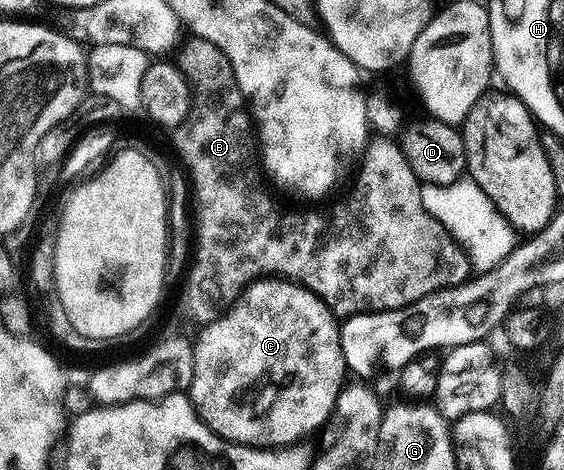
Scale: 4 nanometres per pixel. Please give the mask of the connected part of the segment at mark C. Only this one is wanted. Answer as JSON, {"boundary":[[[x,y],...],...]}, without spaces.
{"boundary":[[[259,278],[251,281],[238,295],[238,299],[222,315],[217,316],[211,324],[201,325],[199,332],[202,333],[199,334],[198,340],[196,336],[193,341],[194,369],[192,370],[192,382],[188,389],[188,395],[196,414],[217,436],[231,440],[234,444],[247,444],[253,448],[285,448],[288,444],[303,441],[306,438],[304,436],[325,422],[330,411],[332,413],[335,411],[338,395],[348,380],[346,359],[340,350],[339,327],[339,321],[330,311],[330,307],[315,292],[309,292],[302,284],[285,278]]]}

